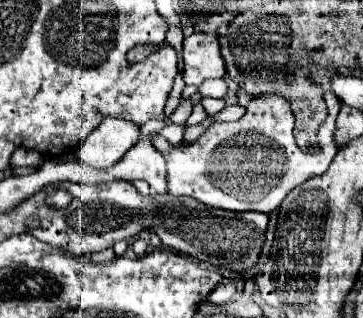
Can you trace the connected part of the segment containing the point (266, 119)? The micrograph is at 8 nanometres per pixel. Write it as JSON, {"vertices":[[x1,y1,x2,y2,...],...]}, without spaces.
{"vertices":[[326,92,324,100,328,106,328,118,318,130,318,154,304,154,298,148,292,134,294,114,290,110,290,100,282,94,262,94,252,98,246,114,238,122,214,122,206,134,190,146,170,150,166,156,170,194,190,196,208,208,270,214,294,186,324,174,336,156,332,132,340,100,332,92]]}

